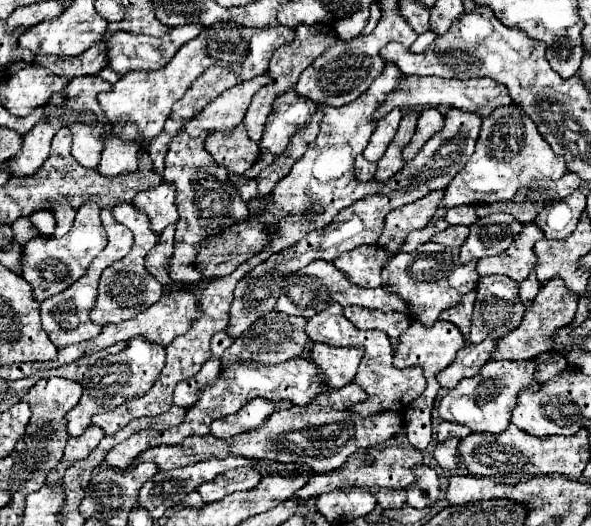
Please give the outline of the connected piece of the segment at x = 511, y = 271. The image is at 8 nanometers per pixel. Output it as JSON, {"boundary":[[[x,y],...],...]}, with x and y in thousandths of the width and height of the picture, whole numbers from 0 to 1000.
{"boundary":[[[900,422],[900,426],[887,426],[883,445],[876,445],[876,452],[870,452],[866,468],[860,475],[853,475],[846,487],[839,490],[816,490],[805,502],[805,513],[812,525],[826,525],[826,521],[853,521],[860,529],[866,529],[870,536],[887,536],[904,502],[907,502],[907,487],[900,479],[904,460],[917,456],[920,445],[914,441],[914,433]]]}

